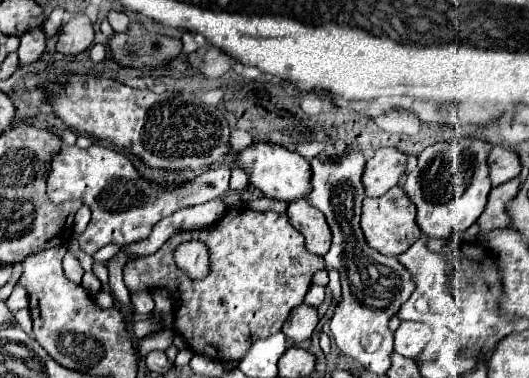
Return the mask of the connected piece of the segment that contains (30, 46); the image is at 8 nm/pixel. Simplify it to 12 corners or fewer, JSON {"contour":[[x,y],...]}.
{"contour":[[44,24],[26,32],[18,48],[20,66],[40,60],[48,36]]}

